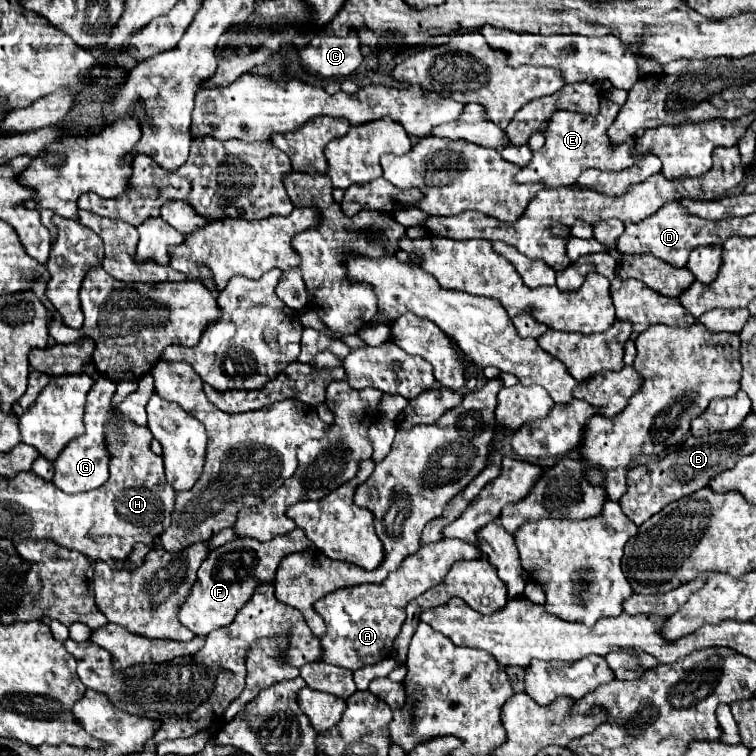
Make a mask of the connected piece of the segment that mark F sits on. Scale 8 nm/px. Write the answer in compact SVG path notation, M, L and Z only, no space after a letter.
M300 528L286 536L276 536L270 542L260 542L254 538L236 538L222 548L210 552L198 570L198 580L192 588L188 600L180 606L180 622L192 630L196 636L208 636L212 630L228 626L236 612L250 600L258 584L272 584L276 580L276 570L280 560L292 552L292 540L297 540Z

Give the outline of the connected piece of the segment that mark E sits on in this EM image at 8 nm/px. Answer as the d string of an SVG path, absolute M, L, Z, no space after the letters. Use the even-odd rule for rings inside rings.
M610 88L602 92L600 96L600 110L598 116L584 116L576 112L558 110L552 114L552 118L546 124L546 144L534 152L530 164L522 168L516 174L518 182L544 182L548 188L560 188L560 186L572 186L578 176L588 168L600 168L600 170L622 170L636 164L646 154L634 154L636 136L628 138L624 144L610 144L608 128L614 122L617 108L624 104L624 90Z

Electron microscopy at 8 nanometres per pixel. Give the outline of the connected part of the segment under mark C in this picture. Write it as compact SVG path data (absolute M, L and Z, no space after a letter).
M350 30L348 36L316 34L300 52L300 58L310 74L320 78L346 78L362 62L358 32Z

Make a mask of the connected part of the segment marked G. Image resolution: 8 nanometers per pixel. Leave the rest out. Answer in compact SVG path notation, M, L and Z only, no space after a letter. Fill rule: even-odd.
M100 376L94 384L94 388L88 394L86 400L86 414L84 414L84 426L86 432L80 438L74 438L60 454L58 460L54 460L54 478L52 482L67 494L74 492L86 492L102 486L108 480L108 464L110 464L110 452L106 450L106 424L112 416L112 398L114 398L116 382L106 380L106 376Z

